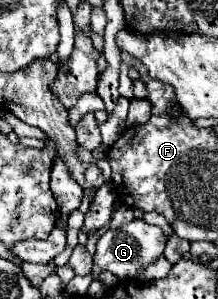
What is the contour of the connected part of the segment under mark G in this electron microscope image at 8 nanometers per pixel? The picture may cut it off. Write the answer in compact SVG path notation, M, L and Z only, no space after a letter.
M133 219L127 225L121 225L117 229L109 229L101 235L97 241L97 251L93 255L93 277L97 277L101 271L111 271L119 279L133 279L137 277L137 271L151 265L155 259L163 255L165 249L165 237L159 227L147 225L143 219Z

